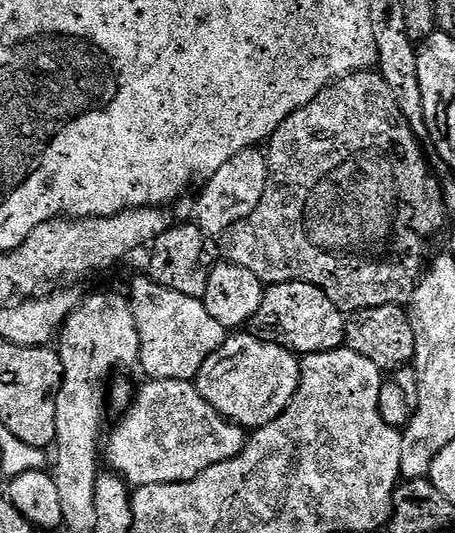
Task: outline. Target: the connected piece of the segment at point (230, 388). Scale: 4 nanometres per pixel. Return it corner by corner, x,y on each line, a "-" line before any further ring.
235,333
228,336
220,350
214,352
211,358
213,369
213,395
211,402
215,411
244,430
259,430
269,422
276,420
296,395
300,385
300,358
294,352
284,349
275,343
263,342
255,335

